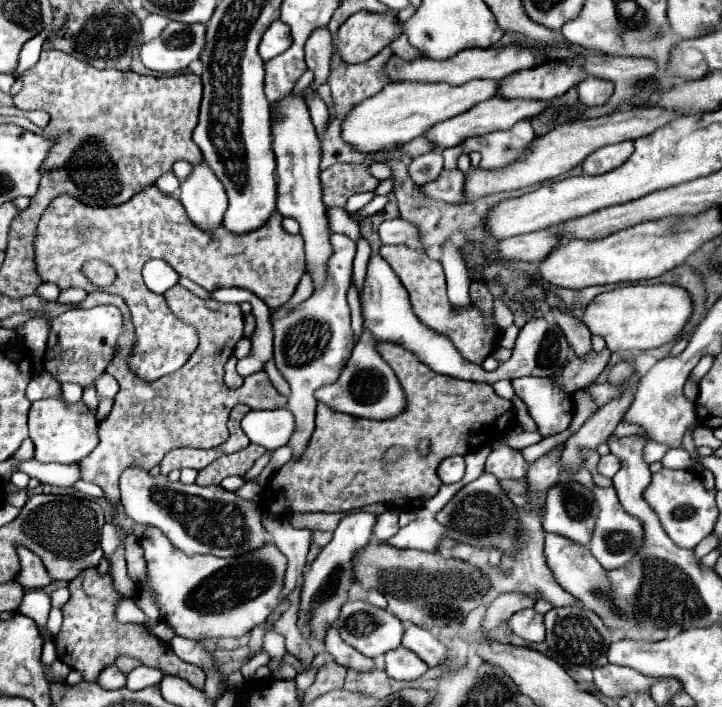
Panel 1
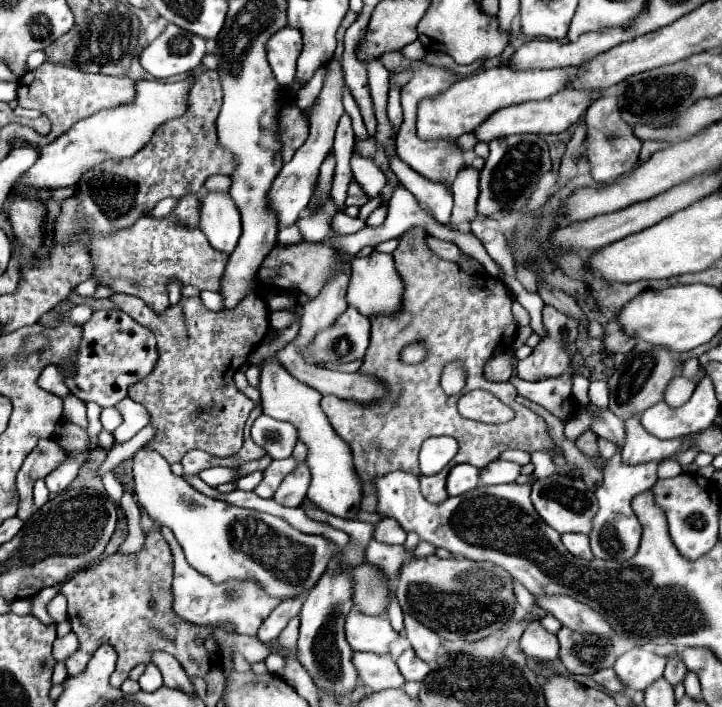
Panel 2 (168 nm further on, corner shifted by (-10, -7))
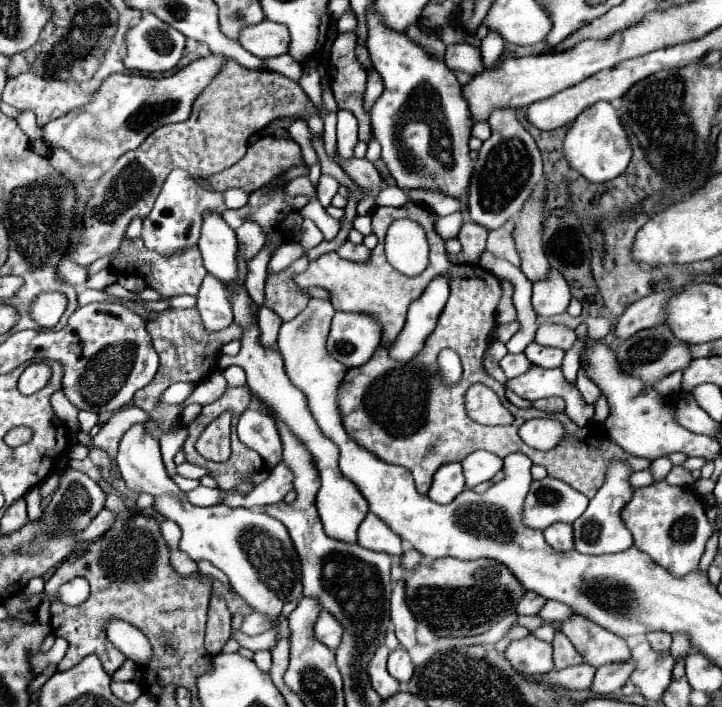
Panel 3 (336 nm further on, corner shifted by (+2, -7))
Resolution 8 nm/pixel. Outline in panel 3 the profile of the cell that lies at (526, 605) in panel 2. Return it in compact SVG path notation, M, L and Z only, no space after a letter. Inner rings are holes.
M526 591L522 595L522 601L520 601L520 607L516 609L518 615L536 615L540 611L540 607L544 605L544 599L532 591Z

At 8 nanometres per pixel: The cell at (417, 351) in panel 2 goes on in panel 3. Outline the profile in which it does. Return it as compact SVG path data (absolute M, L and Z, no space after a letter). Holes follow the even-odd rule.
M446 277L432 279L422 297L410 305L408 321L388 349L390 359L406 363L420 353L426 337L436 327L436 321L446 301L448 301L448 279Z

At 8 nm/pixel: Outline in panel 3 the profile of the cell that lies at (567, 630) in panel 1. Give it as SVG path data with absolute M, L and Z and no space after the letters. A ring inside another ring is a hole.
M556 633L552 645L554 645L554 667L556 669L566 669L572 665L580 665L584 661L582 655L578 655L574 645L568 641L568 637L564 637L564 633Z

